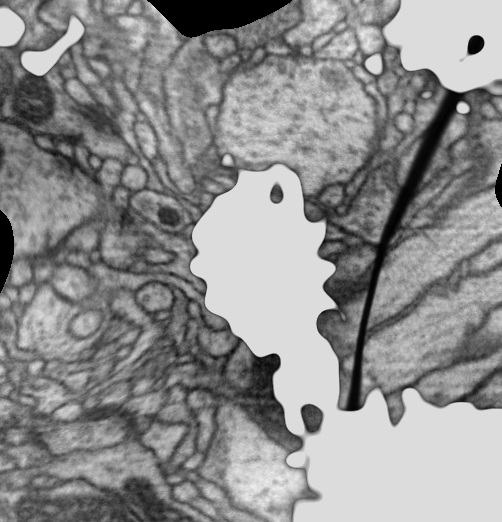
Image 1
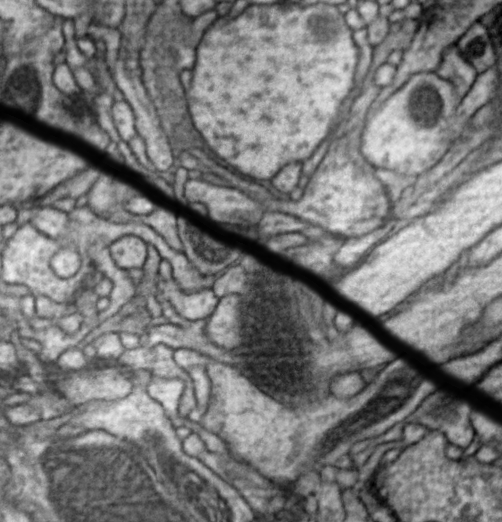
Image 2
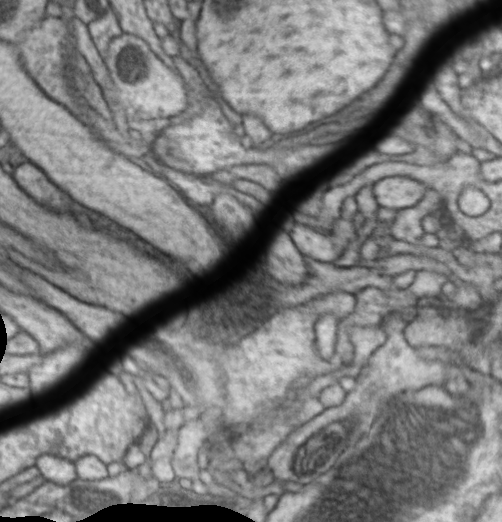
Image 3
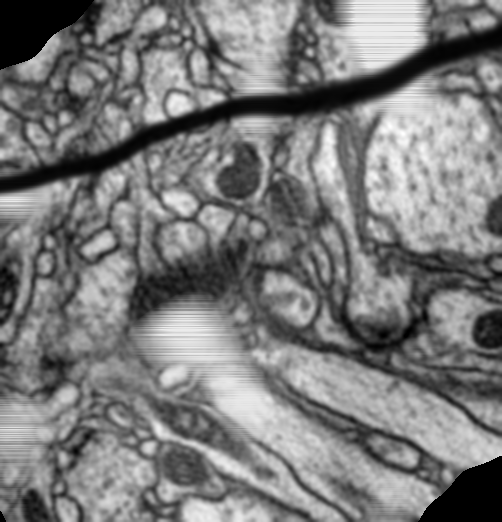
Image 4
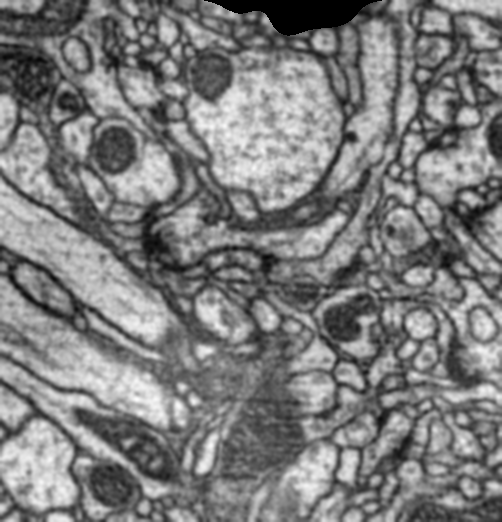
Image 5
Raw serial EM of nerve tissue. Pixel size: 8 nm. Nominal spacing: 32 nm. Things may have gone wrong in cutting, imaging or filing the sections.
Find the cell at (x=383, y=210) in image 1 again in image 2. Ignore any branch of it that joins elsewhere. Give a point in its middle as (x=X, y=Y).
(x=344, y=203)

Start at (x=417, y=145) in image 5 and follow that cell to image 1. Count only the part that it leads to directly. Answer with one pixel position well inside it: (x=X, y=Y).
(x=148, y=140)

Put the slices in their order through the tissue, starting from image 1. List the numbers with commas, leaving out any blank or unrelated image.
1, 2, 3, 4, 5

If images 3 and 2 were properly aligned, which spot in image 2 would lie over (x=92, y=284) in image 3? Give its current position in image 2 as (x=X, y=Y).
(x=457, y=339)

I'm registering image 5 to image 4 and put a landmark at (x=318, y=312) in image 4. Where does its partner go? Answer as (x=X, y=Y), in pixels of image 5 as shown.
(x=200, y=289)

